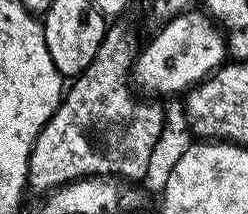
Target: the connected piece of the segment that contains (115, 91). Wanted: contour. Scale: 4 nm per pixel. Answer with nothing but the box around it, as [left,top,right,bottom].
[28,21,164,193]

